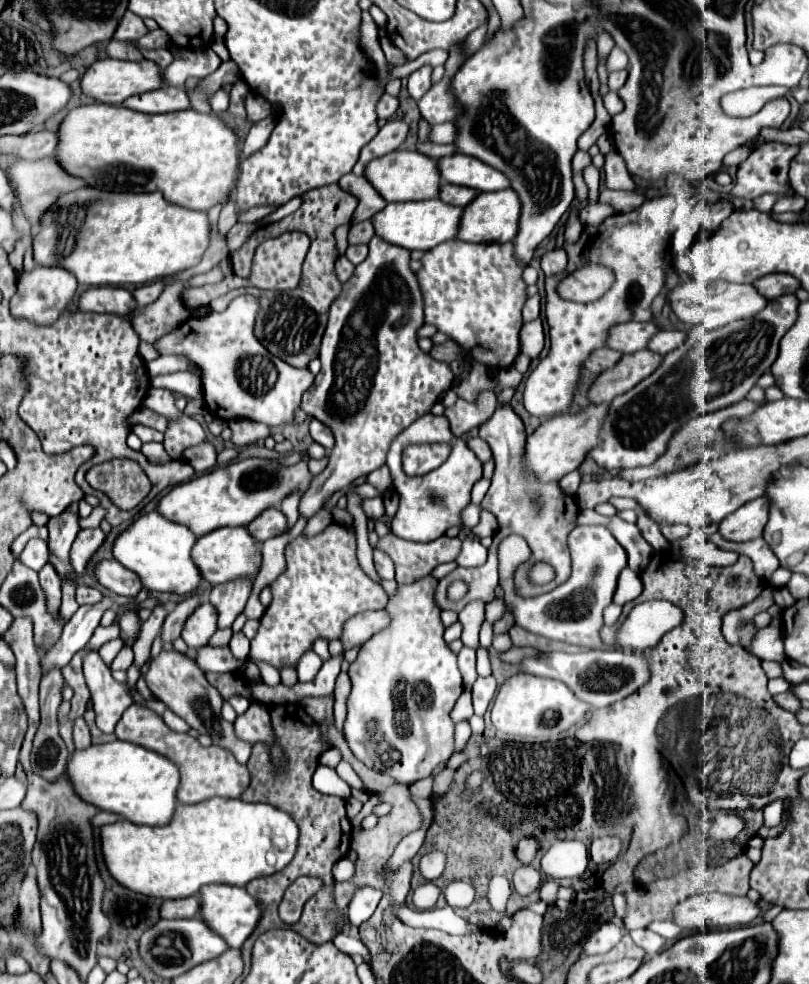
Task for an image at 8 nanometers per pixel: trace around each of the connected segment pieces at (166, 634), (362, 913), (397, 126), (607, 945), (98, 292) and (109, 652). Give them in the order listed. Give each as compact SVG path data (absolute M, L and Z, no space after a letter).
M188 597L188 599L184 599L182 603L178 603L178 605L168 613L168 617L164 619L162 631L160 631L160 637L162 637L162 641L164 641L164 645L162 645L164 651L172 651L172 649L174 649L174 639L180 637L180 631L182 631L184 621L186 621L188 615L196 609L198 603L200 603L200 597Z
M360 885L354 891L354 895L350 899L350 905L348 905L350 923L358 927L366 919L370 919L370 915L374 913L374 909L380 903L380 897L382 897L380 889L374 889L374 887L368 887L368 885Z
M388 121L380 133L362 149L360 153L360 159L358 163L354 165L352 173L354 175L362 175L366 165L372 161L372 159L378 159L378 157L384 157L388 155L390 151L398 149L402 145L402 141L406 139L406 133L408 133L408 125L404 121Z
M604 923L596 933L592 933L588 937L588 941L584 943L584 955L596 955L596 953L606 953L610 951L614 945L620 943L620 939L624 937L624 927L618 927L614 923Z
M92 287L80 295L80 309L92 313L126 315L136 309L136 301L124 287Z
M114 639L114 641L104 643L104 645L98 649L98 653L100 653L100 657L104 659L104 663L106 663L106 665L110 665L110 663L112 663L112 659L120 653L120 649L122 649L122 647L124 647L124 641Z

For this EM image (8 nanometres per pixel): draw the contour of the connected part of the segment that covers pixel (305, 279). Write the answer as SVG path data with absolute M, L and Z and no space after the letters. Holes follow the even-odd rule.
M336 183L312 189L312 191L304 193L304 203L296 213L288 215L286 219L282 219L278 223L260 227L242 245L242 249L235 251L234 255L230 257L233 272L238 277L248 277L256 247L262 241L278 237L278 235L288 233L288 231L304 231L312 239L310 251L308 251L304 265L302 265L302 287L296 287L292 291L274 291L274 299L272 299L272 291L254 291L254 289L244 291L244 293L262 293L258 297L260 299L260 313L256 317L256 327L254 327L258 341L268 341L262 345L272 355L280 357L282 361L286 361L292 367L306 369L308 363L314 357L318 357L320 339L324 335L326 321L328 321L328 309L340 293L340 281L336 281L336 273L334 273L334 261L338 257L334 231L340 225L346 225L352 221L352 213L356 211L356 207L358 207L358 199L352 193L342 191ZM272 309L274 309L274 317L272 317Z

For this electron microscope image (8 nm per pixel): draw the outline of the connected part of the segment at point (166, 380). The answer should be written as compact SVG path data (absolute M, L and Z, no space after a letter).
M178 371L172 375L152 377L152 385L154 387L166 387L172 393L188 397L188 399L202 399L200 377L196 377L196 373L190 373L190 371Z

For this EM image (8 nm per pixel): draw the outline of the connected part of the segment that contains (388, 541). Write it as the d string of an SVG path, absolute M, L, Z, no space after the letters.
M388 533L378 539L374 549L384 549L386 555L406 555L408 571L416 571L416 581L426 577L436 565L454 561L456 555L460 553L460 539L454 537L440 537L430 543L414 543L414 541L404 541L396 537L394 533Z

